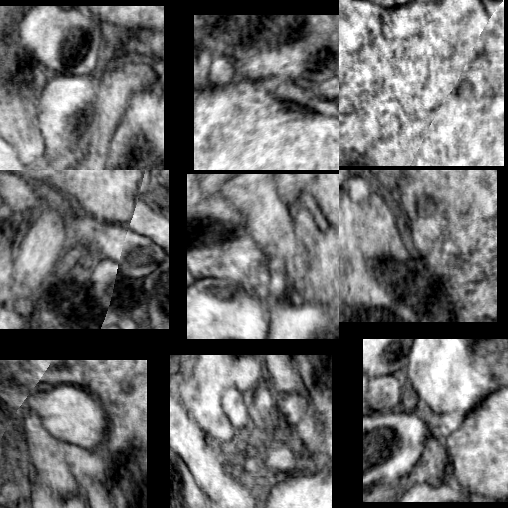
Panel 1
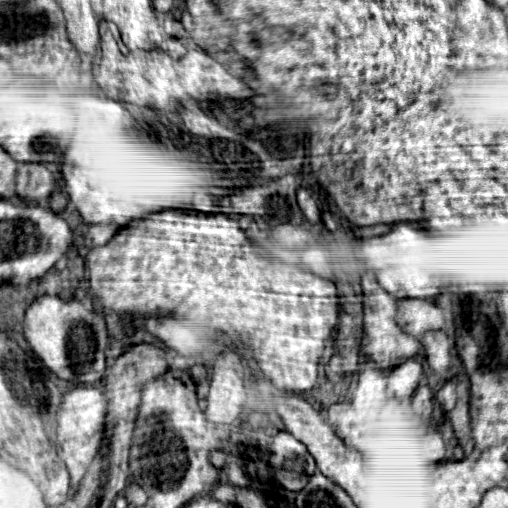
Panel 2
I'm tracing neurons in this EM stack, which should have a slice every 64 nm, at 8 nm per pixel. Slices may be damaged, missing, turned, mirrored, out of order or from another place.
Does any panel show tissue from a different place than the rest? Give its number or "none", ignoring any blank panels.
none

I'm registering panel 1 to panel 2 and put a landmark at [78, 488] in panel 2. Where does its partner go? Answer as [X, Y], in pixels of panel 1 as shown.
[54, 154]

